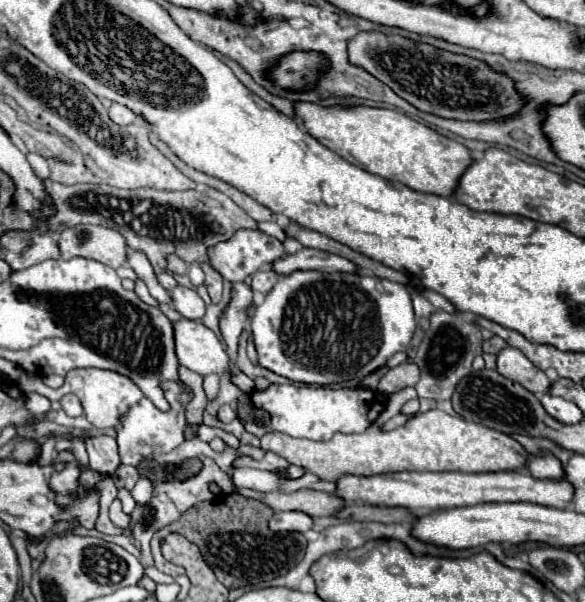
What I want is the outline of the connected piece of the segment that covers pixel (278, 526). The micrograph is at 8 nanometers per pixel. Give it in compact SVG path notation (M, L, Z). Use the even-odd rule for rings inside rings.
M275 512L269 518L269 530L273 532L307 532L313 520L303 512Z

